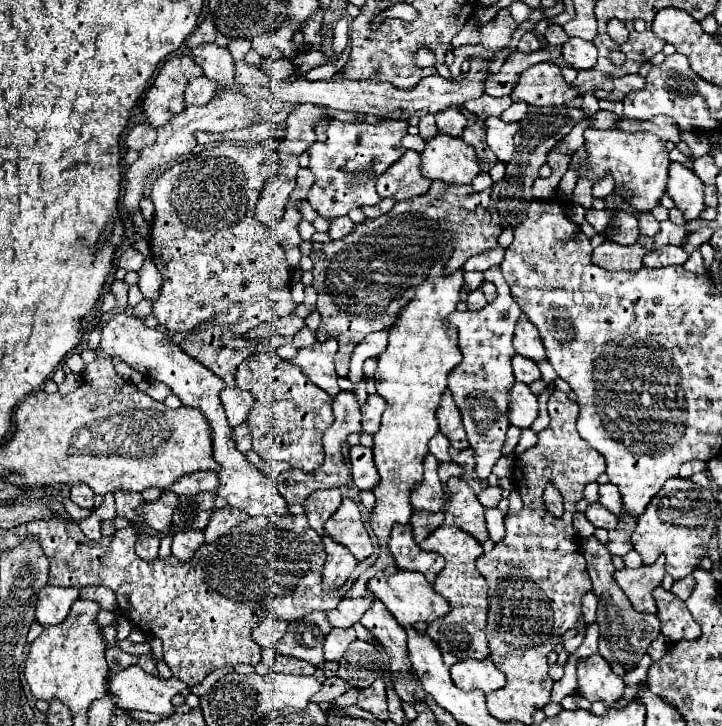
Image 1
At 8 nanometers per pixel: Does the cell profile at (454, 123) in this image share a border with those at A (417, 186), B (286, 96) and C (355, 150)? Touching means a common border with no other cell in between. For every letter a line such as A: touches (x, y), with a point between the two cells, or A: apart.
A: apart
B: touches (446, 108)
C: apart

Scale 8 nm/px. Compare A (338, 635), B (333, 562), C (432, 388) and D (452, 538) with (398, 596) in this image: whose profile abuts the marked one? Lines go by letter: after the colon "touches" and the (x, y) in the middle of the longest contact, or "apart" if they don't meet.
A: apart
B: apart
C: touches (372, 578)
D: touches (442, 597)

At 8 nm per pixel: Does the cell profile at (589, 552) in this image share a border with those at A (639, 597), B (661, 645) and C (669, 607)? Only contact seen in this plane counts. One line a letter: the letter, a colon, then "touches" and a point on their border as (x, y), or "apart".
A: touches (628, 597)
B: touches (651, 642)
C: touches (659, 623)

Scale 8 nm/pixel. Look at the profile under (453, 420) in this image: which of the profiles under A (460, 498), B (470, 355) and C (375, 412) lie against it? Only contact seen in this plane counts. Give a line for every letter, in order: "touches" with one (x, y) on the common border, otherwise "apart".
A: apart
B: touches (461, 416)
C: apart

